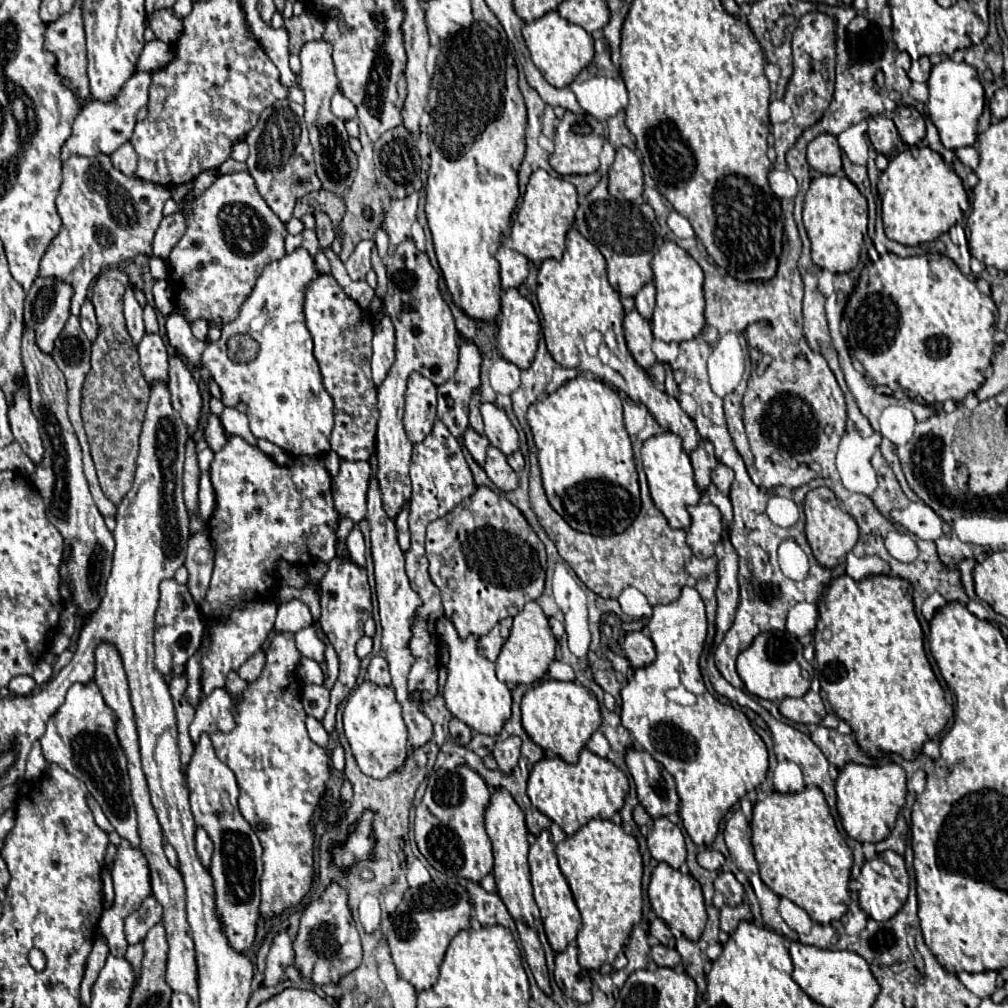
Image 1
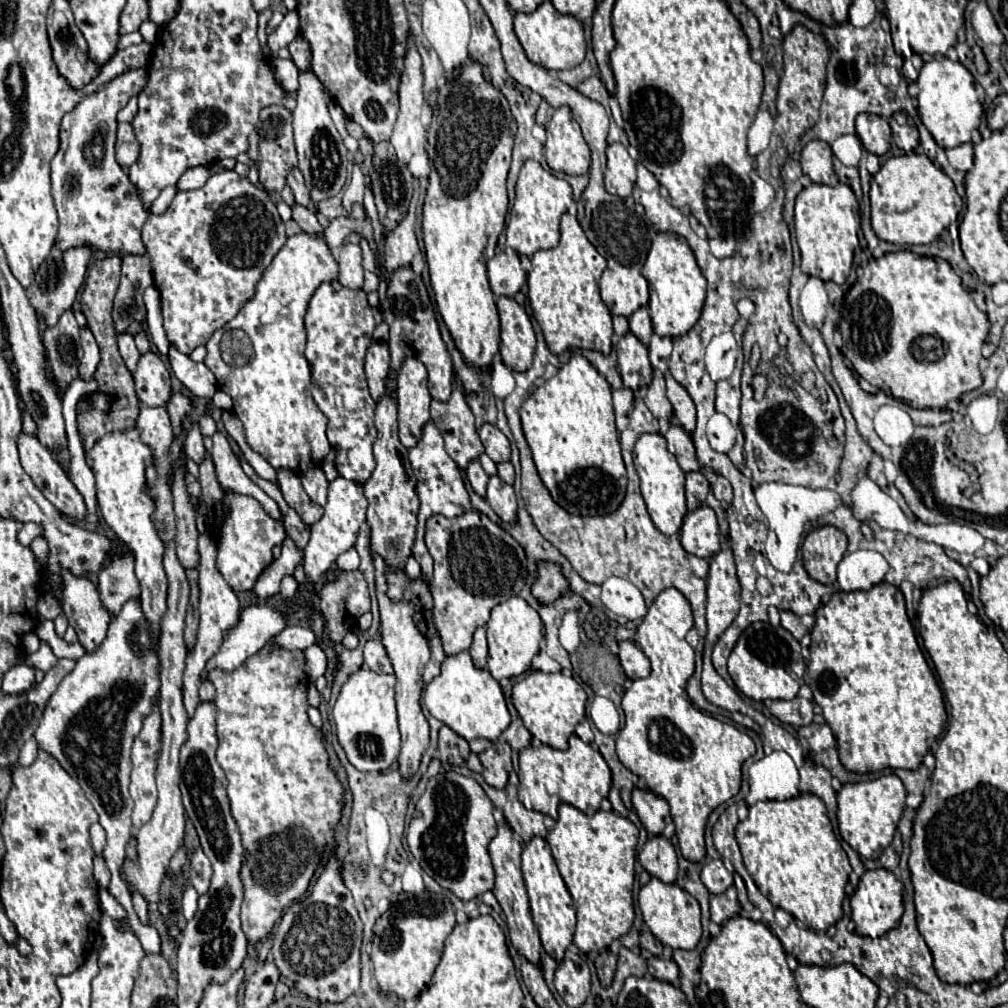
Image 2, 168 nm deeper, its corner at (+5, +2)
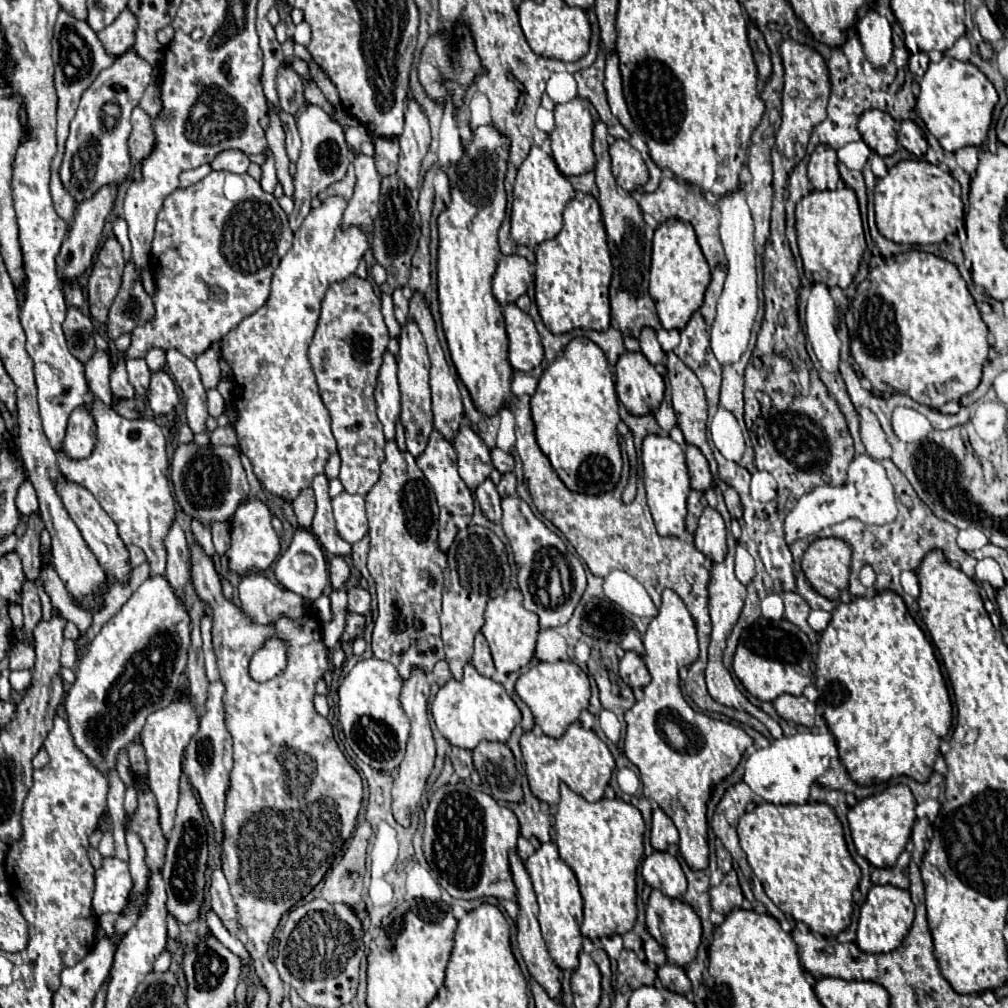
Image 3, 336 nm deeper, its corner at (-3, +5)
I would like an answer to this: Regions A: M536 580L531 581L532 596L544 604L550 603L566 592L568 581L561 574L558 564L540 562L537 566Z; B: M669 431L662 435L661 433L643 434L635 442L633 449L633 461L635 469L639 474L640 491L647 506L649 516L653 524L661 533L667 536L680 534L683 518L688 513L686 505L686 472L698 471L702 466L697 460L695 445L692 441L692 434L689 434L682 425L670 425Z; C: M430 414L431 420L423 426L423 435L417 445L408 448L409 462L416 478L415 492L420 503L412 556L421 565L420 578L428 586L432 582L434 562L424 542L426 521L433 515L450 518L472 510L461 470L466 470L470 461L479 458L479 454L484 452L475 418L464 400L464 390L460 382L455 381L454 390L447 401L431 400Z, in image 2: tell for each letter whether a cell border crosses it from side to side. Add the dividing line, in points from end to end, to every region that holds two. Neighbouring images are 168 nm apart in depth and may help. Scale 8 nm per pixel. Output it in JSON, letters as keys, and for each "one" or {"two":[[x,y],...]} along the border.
{"A":"one","B":{"two":[[664,435],[668,450],[685,472]]},"C":{"two":[[432,419],[443,439],[446,453],[460,470]]}}

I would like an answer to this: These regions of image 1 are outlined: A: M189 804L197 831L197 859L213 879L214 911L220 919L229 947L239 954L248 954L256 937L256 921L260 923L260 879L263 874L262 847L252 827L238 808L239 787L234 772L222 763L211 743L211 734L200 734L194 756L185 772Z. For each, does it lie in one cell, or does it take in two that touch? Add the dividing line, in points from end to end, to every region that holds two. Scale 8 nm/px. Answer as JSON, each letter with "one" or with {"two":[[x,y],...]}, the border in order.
{"A":{"two":[[197,828],[200,827],[212,843],[209,869]]}}

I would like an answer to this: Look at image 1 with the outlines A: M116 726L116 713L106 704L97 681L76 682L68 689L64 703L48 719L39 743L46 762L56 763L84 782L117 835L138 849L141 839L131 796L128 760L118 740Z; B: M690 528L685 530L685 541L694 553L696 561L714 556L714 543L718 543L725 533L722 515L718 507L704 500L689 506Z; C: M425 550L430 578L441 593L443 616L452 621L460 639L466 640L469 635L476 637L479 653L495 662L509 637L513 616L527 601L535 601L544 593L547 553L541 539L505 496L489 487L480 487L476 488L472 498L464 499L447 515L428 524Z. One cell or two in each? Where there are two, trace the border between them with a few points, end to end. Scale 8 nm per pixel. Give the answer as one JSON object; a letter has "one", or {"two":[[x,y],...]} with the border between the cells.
{"A":"one","B":"one","C":{"two":[[512,618],[502,618],[477,640]]}}

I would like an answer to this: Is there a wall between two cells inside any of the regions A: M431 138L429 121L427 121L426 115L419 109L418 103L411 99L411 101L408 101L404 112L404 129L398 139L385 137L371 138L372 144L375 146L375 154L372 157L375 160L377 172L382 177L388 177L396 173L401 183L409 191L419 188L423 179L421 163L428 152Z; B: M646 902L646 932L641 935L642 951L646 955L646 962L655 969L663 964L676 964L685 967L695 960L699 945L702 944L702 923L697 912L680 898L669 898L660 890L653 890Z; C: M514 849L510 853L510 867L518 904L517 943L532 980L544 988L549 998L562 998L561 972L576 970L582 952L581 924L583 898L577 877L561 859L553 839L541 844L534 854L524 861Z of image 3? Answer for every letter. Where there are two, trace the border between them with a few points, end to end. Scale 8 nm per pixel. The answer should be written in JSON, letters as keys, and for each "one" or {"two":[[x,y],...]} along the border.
{"A":{"two":[[398,139],[399,152],[396,173]]},"B":{"two":[[648,930],[648,933],[662,948],[668,960]]},"C":{"two":[[524,861],[536,897],[537,920],[541,935],[548,954],[561,971]]}}

